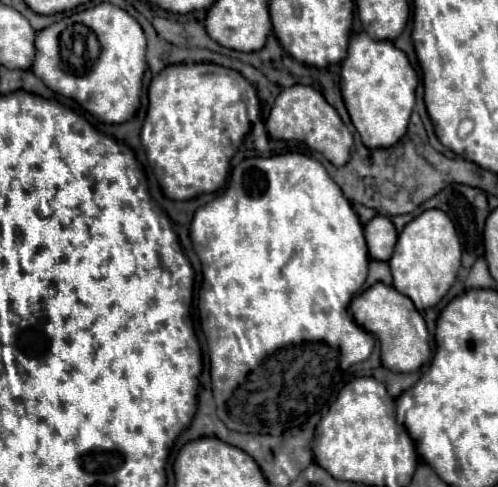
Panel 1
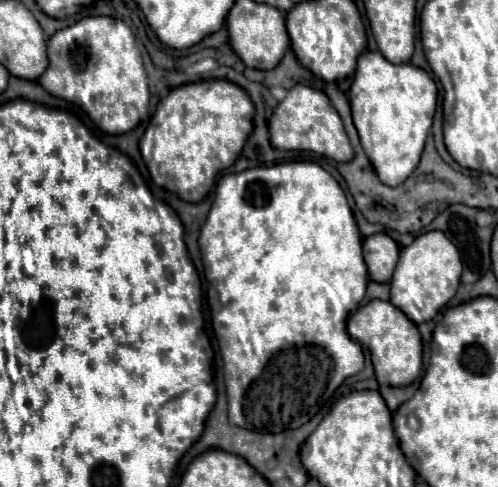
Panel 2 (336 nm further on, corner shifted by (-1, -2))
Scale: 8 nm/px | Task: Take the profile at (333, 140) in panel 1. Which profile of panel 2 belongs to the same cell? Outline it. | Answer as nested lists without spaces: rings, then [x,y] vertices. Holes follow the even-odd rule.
[[[296,84],[274,110],[268,128],[270,144],[278,150],[310,150],[328,156],[336,162],[352,160],[352,146],[338,112],[334,110],[324,92],[314,90],[310,86]]]

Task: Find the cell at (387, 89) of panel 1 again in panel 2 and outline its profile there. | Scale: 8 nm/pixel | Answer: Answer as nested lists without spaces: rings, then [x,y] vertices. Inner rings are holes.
[[[364,52],[358,58],[348,98],[362,148],[378,178],[388,186],[400,186],[418,166],[432,128],[438,102],[436,82],[418,66],[392,64],[380,52]]]

